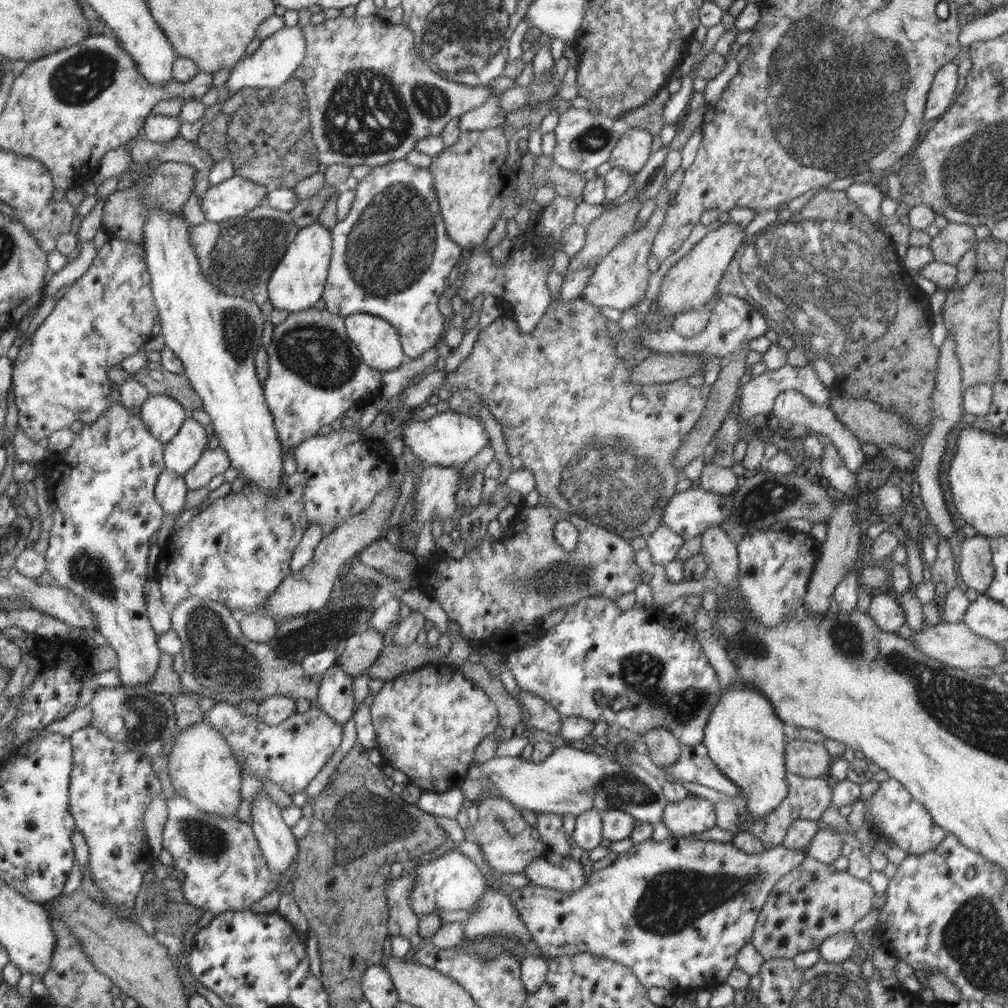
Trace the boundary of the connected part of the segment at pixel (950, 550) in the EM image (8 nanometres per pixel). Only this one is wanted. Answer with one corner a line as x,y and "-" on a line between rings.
944,537
939,538
936,545
936,560
931,565
931,581
934,583
937,592
937,605
942,606
947,592
958,586
958,578
954,571
957,548
951,546
951,542

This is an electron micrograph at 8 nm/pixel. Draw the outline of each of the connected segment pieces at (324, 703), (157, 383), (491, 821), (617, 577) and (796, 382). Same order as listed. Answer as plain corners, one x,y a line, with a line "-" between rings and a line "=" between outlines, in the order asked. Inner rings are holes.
337,664
332,665
321,678
318,687
319,706
342,727
352,719
357,703
353,697
353,678
=
146,362
146,368
134,374
149,395
164,394
175,398
190,413
202,407
202,400
194,392
192,384
184,375
174,374
156,362
=
484,797
478,806
478,820
470,837
484,853
484,860
496,874
524,874
525,868
548,849
537,828
525,822
521,812
502,797
=
539,498
536,506
522,502
508,530
508,541
502,538
498,545
484,539
473,549
466,549
462,558
454,559
442,555
439,558
439,571
421,571
421,589
428,597
438,602
446,612
449,621
455,622
463,638
482,640
484,646
506,657
512,651
527,646
528,641
539,638
544,629
544,617
558,608
570,606
587,596
602,596
618,599
632,593
642,583
644,570
636,565
635,551
630,541
621,536
584,520
578,514
545,505
-
558,521
571,522
579,532
577,547
573,551
564,550
555,539
553,530
=
810,364
796,368
785,365
778,370
767,370
764,374
753,377
745,386
740,387
740,394
735,404
738,408
737,414
739,414
740,419
743,420
748,420
759,414
768,415
773,410
778,394
786,390
800,392
800,394
806,396
806,400
808,400
810,404
814,404
814,406
830,408
830,396
832,396
832,391
818,380
816,372
812,370

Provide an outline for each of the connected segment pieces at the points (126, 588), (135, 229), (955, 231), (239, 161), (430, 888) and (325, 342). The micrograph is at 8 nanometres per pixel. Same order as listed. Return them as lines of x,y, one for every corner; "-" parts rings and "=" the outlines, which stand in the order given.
112,400
102,414
98,415
96,421
93,423
78,424
74,429
74,434
72,446
66,452
54,453
46,459
49,484
48,494
50,495
49,503
53,518
49,546
45,555
47,571
53,576
56,585
71,590
72,593
79,596
81,601
86,603
88,610
96,616
97,626
95,629
100,631
101,638
117,652
118,662
115,666
115,673
119,672
119,676
116,676
117,679
119,679
117,683
126,687
135,688
137,691
142,691
156,674
161,653
160,647
157,644
156,632
152,629
152,625
150,625
147,616
146,593
144,593
144,588
146,588
148,581
146,575
148,570
150,537
162,526
162,520
164,520
163,516
165,515
163,508
156,502
154,494
156,484
158,484
158,476
160,476
160,472
165,468
163,459
164,444
151,435
149,429
143,425
140,416
128,411
126,407
120,405
120,402
=
168,161
158,165
155,173
141,177
132,186
124,190
114,191
107,196
103,207
103,224
105,234
109,238
122,239
129,243
140,245
143,248
142,229
150,209
162,209
168,214
177,215
182,206
190,198
195,187
195,174
191,164
=
949,221
948,225
944,229
942,229
936,236
932,237
929,247
932,249
934,261
946,262
952,266
956,266
958,261
964,256
964,254
966,254
966,251
974,247
977,244
977,241
974,227
969,224
962,224
961,222
=
292,75
275,89
257,89
246,97
245,103
229,116
227,129
228,158
234,167
234,174
265,186
267,192
274,189
292,189
303,178
318,172
317,146
310,132
309,104
304,83
=
455,849
442,854
436,860
417,864
409,901
418,918
422,913
434,913
439,916
436,909
438,907
442,910
472,910
486,890
488,890
487,880
477,864
=
321,306
289,313
284,322
275,325
267,354
268,377
263,385
264,397
284,448
297,446
307,438
318,435
322,426
340,420
350,408
365,408
381,397
382,373
363,362
358,348
346,333
345,317
332,314

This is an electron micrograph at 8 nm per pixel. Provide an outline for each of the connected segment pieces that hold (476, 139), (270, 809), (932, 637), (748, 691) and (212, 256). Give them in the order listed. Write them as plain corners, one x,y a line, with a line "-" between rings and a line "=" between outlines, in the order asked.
502,129
463,130
456,144
445,146
438,156
431,158
432,162
428,169
434,179
447,235
462,248
475,251
486,240
498,218
503,218
507,222
507,219
516,216
520,206
527,205
527,202
522,202
520,199
514,167
505,163
506,158
514,152
508,146
508,138
=
266,793
251,804
251,831
272,874
285,876
288,866
298,862
298,840
281,818
281,809
=
962,620
957,623
940,622
934,626
925,626
915,632
911,638
914,644
930,658
943,662
945,665
967,670
976,667
994,668
1006,662
1002,644
996,644
987,638
974,634
973,630
=
735,682
723,688
705,728
703,745
711,761
740,789
754,816
770,814
788,792
783,725
771,702
757,688
=
267,203
249,210
244,216
224,222
205,221
189,225
191,243
202,274
212,286
235,297
242,297
246,290
266,284
299,229
288,213

